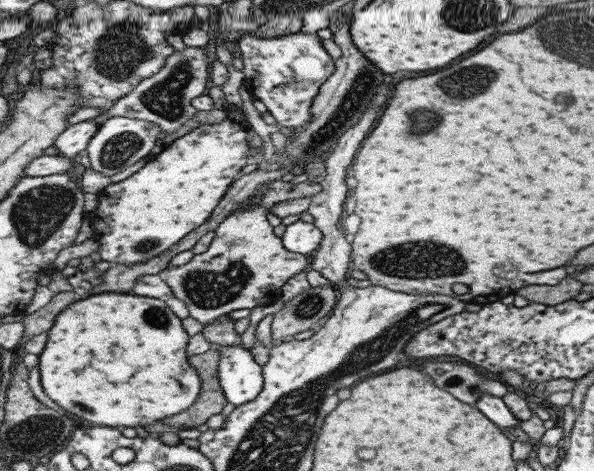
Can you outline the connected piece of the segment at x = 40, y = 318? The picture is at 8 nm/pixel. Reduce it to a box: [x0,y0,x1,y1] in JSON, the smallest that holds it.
[21,291,78,339]

